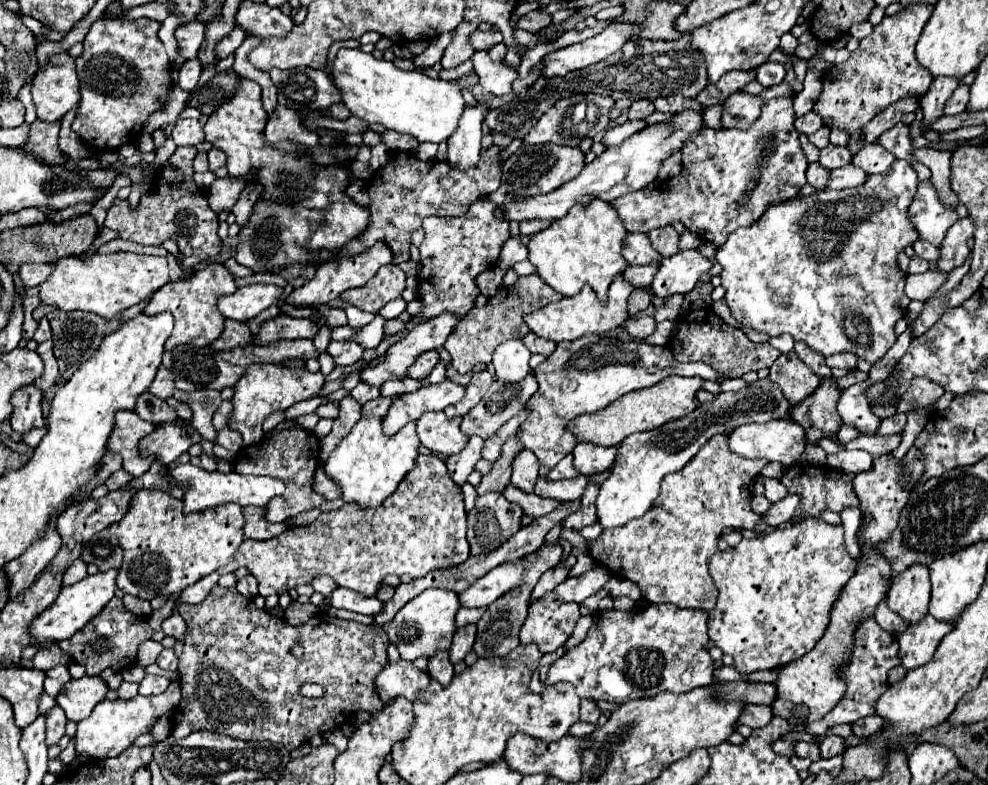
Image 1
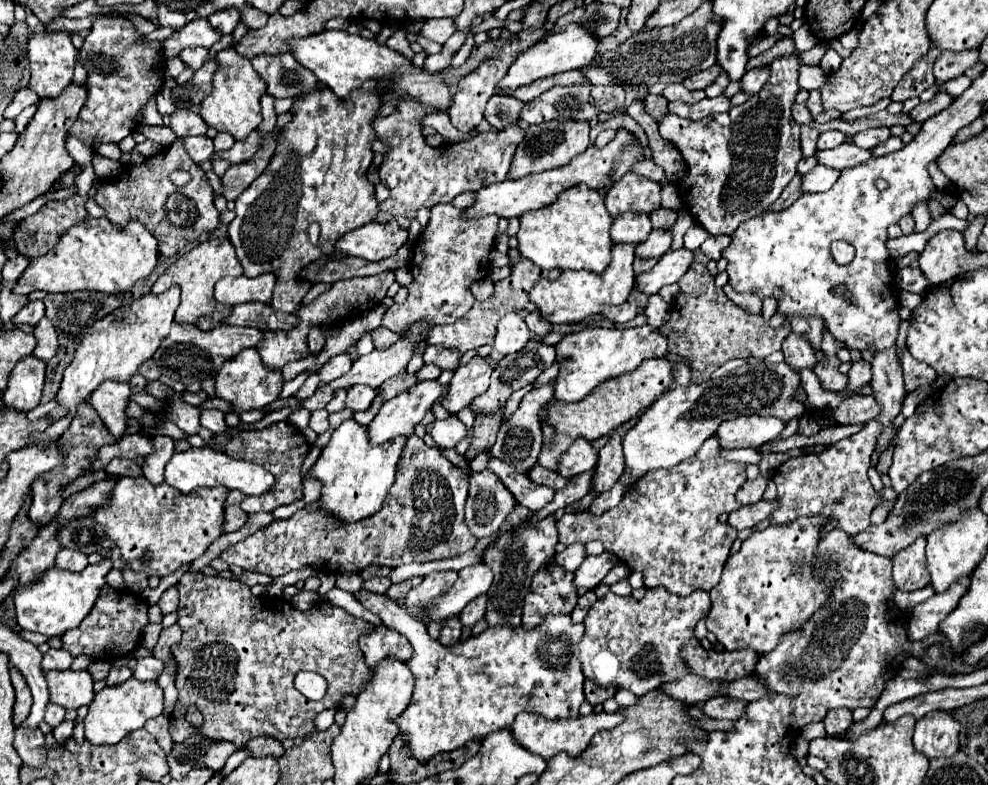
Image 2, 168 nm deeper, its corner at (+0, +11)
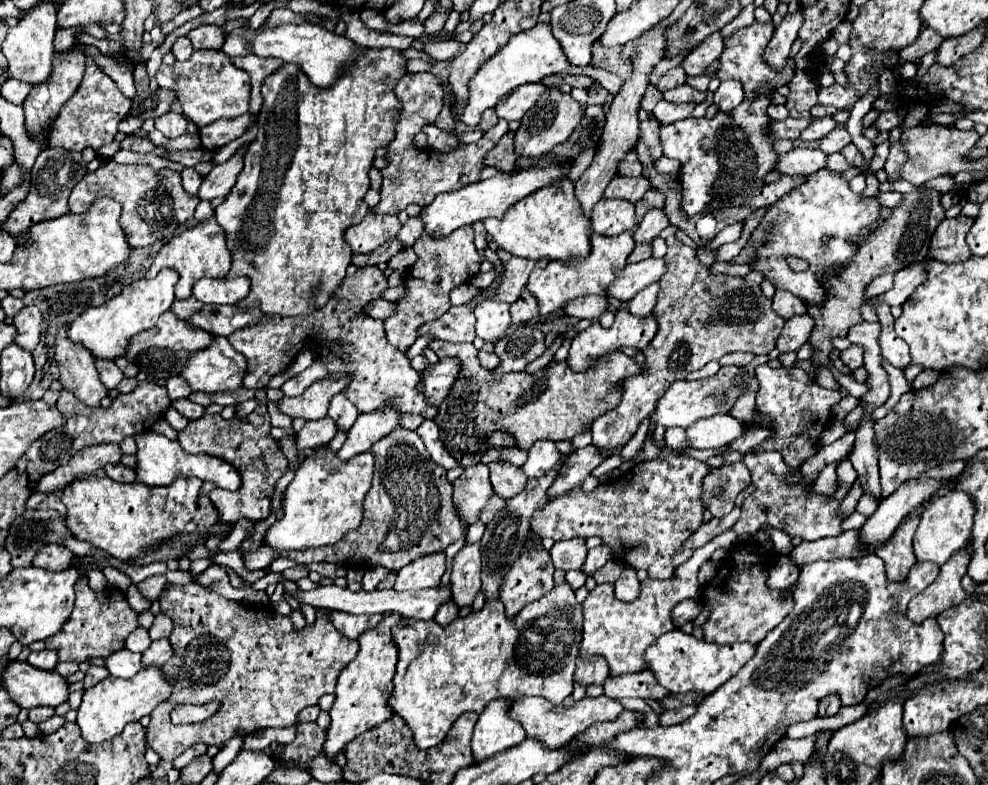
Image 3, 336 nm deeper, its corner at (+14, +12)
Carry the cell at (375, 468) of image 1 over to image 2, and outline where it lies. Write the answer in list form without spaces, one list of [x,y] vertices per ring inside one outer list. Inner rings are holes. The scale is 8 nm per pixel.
[[[354,419],[344,421],[330,437],[328,445],[322,449],[320,459],[312,467],[312,477],[322,483],[320,509],[342,523],[356,523],[360,519],[372,517],[380,511],[388,489],[394,483],[396,465],[404,449],[406,439],[398,437],[378,447],[368,445],[368,429],[358,425]]]

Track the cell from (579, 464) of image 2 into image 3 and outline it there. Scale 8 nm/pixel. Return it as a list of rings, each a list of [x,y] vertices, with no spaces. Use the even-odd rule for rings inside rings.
[[[538,440],[528,450],[528,460],[522,466],[528,478],[542,478],[542,474],[558,468],[562,464],[562,452],[552,440]]]

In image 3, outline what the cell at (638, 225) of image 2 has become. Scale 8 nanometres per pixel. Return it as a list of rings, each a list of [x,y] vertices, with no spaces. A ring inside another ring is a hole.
[[[600,200],[592,212],[592,230],[600,236],[618,236],[638,224],[634,204],[626,200]]]

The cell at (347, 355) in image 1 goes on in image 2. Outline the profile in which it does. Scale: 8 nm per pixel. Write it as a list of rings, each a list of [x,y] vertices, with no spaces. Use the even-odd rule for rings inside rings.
[[[340,353],[340,355],[332,357],[328,363],[322,365],[322,369],[318,371],[320,381],[322,383],[330,383],[330,381],[342,377],[344,373],[348,373],[350,367],[352,367],[352,357],[348,353]]]

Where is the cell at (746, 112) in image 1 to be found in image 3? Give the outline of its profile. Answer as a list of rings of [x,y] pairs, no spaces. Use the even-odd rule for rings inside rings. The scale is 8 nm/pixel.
[[[661,100],[654,108],[654,116],[660,120],[660,124],[672,124],[672,122],[688,118],[694,108],[696,108],[694,102],[675,104],[674,102]]]

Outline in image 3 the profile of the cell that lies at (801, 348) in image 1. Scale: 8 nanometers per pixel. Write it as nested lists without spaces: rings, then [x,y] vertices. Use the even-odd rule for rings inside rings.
[[[776,292],[772,298],[772,310],[782,318],[794,318],[806,314],[806,304],[786,292]]]

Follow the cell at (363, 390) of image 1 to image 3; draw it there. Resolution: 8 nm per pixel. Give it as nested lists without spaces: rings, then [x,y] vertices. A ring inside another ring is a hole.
[[[338,392],[338,394],[330,400],[328,416],[334,418],[334,422],[338,424],[338,428],[350,430],[350,426],[354,424],[356,416],[358,416],[358,410],[356,410],[356,406],[346,398],[344,392]]]

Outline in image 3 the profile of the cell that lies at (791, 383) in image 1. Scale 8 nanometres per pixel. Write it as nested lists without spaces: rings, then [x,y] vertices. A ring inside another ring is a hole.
[[[808,314],[786,320],[786,324],[782,328],[782,334],[776,340],[778,352],[798,352],[800,346],[804,342],[808,342],[812,326],[814,326],[814,320]]]

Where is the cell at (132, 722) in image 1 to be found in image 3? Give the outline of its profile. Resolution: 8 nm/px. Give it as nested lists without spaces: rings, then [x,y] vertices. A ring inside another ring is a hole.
[[[156,666],[142,668],[136,676],[128,678],[128,680],[108,676],[102,682],[98,682],[94,688],[84,690],[76,724],[80,726],[82,738],[86,742],[98,744],[98,742],[104,742],[104,740],[120,734],[128,722],[136,722],[142,716],[150,714],[168,696],[170,696],[170,684],[164,680],[162,670]]]

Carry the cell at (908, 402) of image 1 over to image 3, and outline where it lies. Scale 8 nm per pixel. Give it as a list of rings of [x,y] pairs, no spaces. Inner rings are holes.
[[[876,302],[874,304],[876,316],[882,324],[882,332],[880,332],[880,348],[882,348],[882,356],[884,360],[888,360],[892,366],[904,370],[910,366],[910,354],[908,354],[908,346],[902,338],[896,336],[894,332],[894,318],[890,314],[890,306],[886,302]]]

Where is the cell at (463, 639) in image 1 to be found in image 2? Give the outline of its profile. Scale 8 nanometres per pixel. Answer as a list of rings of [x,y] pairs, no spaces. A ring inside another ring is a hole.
[[[480,595],[480,597],[476,597],[472,603],[468,603],[468,605],[464,607],[464,611],[460,613],[462,625],[464,625],[464,627],[472,627],[476,621],[480,621],[480,619],[484,617],[486,603],[488,603],[488,595]]]

